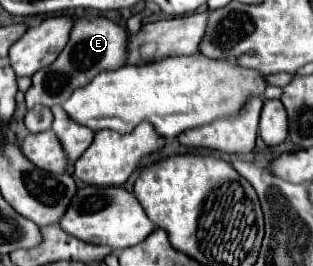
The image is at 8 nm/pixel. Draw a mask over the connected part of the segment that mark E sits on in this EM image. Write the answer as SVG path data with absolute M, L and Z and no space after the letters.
M77 17L71 31L71 39L61 51L61 55L49 67L39 69L33 75L33 85L25 93L27 109L31 109L33 105L63 105L75 89L85 87L95 75L103 71L115 71L117 67L125 65L125 45L127 33L117 23L105 17Z

